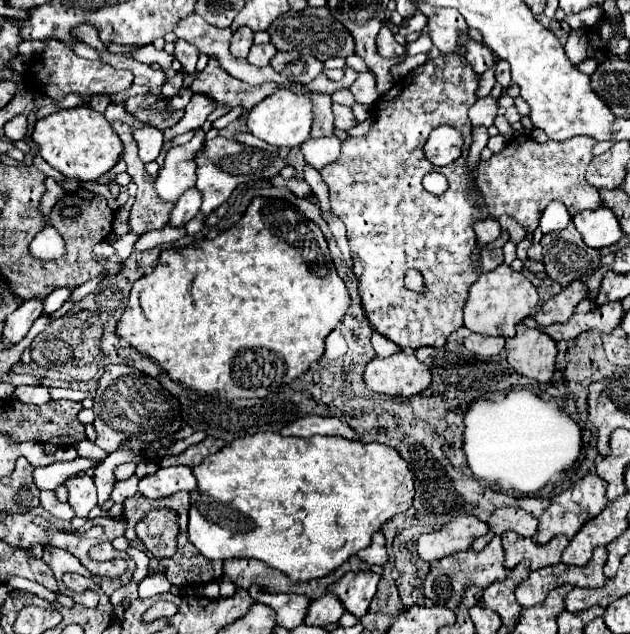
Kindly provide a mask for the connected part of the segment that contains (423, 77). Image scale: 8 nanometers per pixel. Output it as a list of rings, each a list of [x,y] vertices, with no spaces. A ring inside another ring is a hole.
[[[441,53],[435,59],[429,59],[425,65],[411,69],[403,79],[399,79],[385,95],[381,95],[373,105],[373,121],[369,133],[365,137],[349,137],[343,141],[343,149],[337,161],[325,165],[319,173],[329,187],[329,203],[331,211],[345,223],[351,259],[353,259],[353,273],[359,283],[361,307],[367,321],[399,345],[401,349],[419,349],[425,345],[433,345],[439,337],[449,337],[463,325],[463,305],[467,299],[467,289],[471,283],[477,281],[479,275],[493,271],[497,265],[503,263],[503,251],[487,251],[481,247],[479,263],[473,263],[471,251],[477,247],[477,235],[473,231],[473,223],[487,219],[489,213],[485,211],[485,199],[479,193],[477,205],[467,199],[467,189],[475,187],[467,167],[469,145],[471,145],[471,121],[467,117],[469,107],[477,101],[477,85],[479,75],[467,63],[467,59],[459,55],[445,55]],[[445,123],[455,123],[455,127],[463,133],[465,145],[463,155],[455,165],[435,167],[423,153],[423,145],[429,133]],[[429,171],[439,171],[447,177],[449,189],[443,195],[431,195],[423,189],[421,179]],[[407,269],[417,269],[427,283],[427,291],[417,295],[403,285],[403,277]]]

